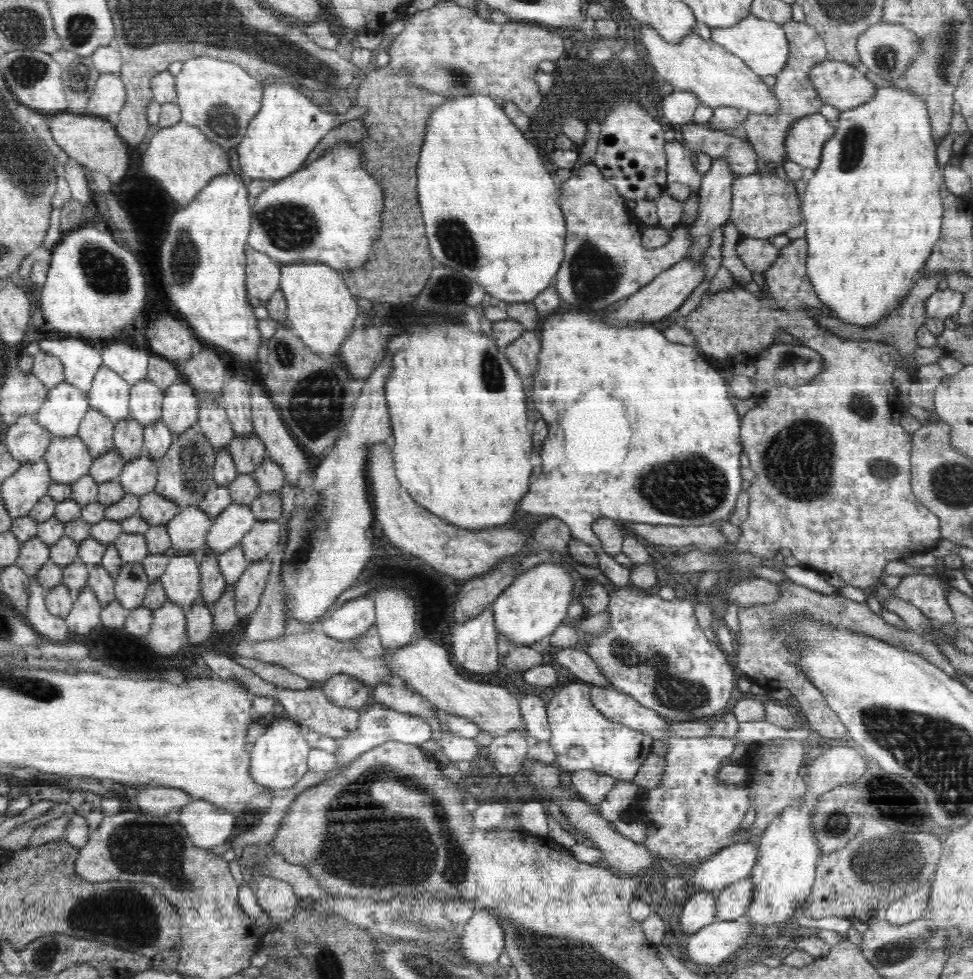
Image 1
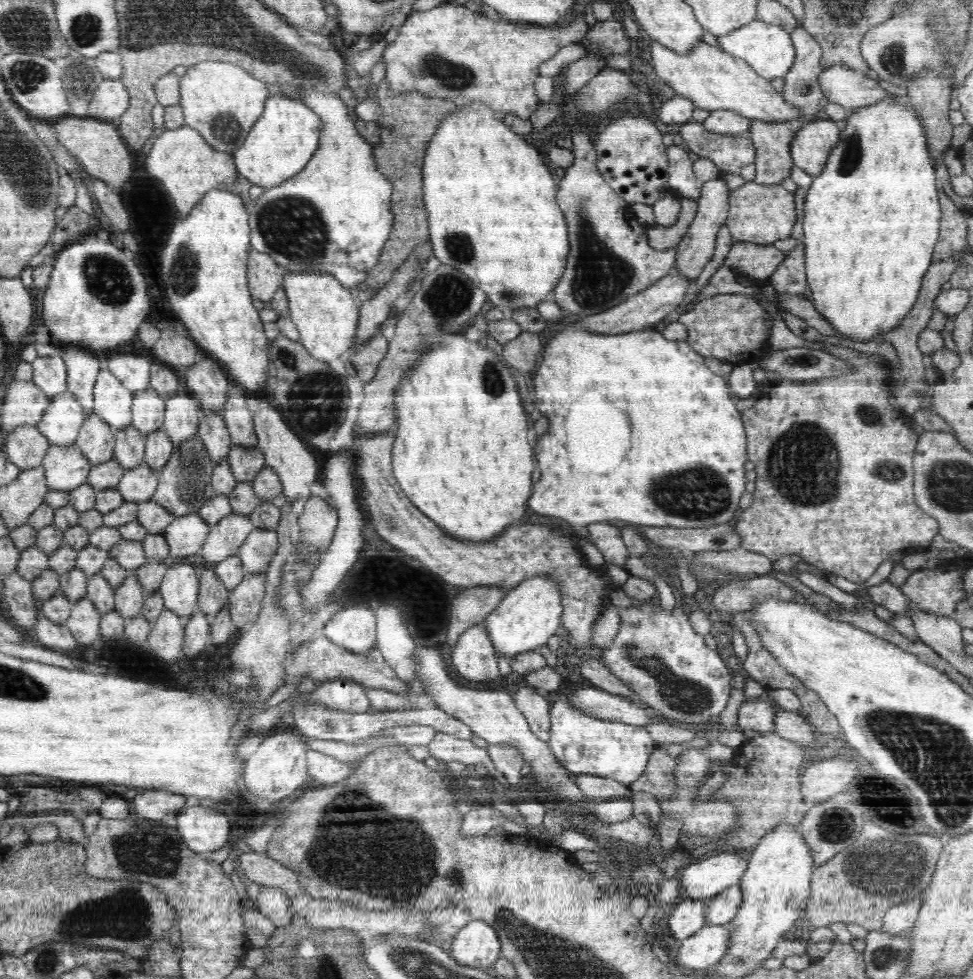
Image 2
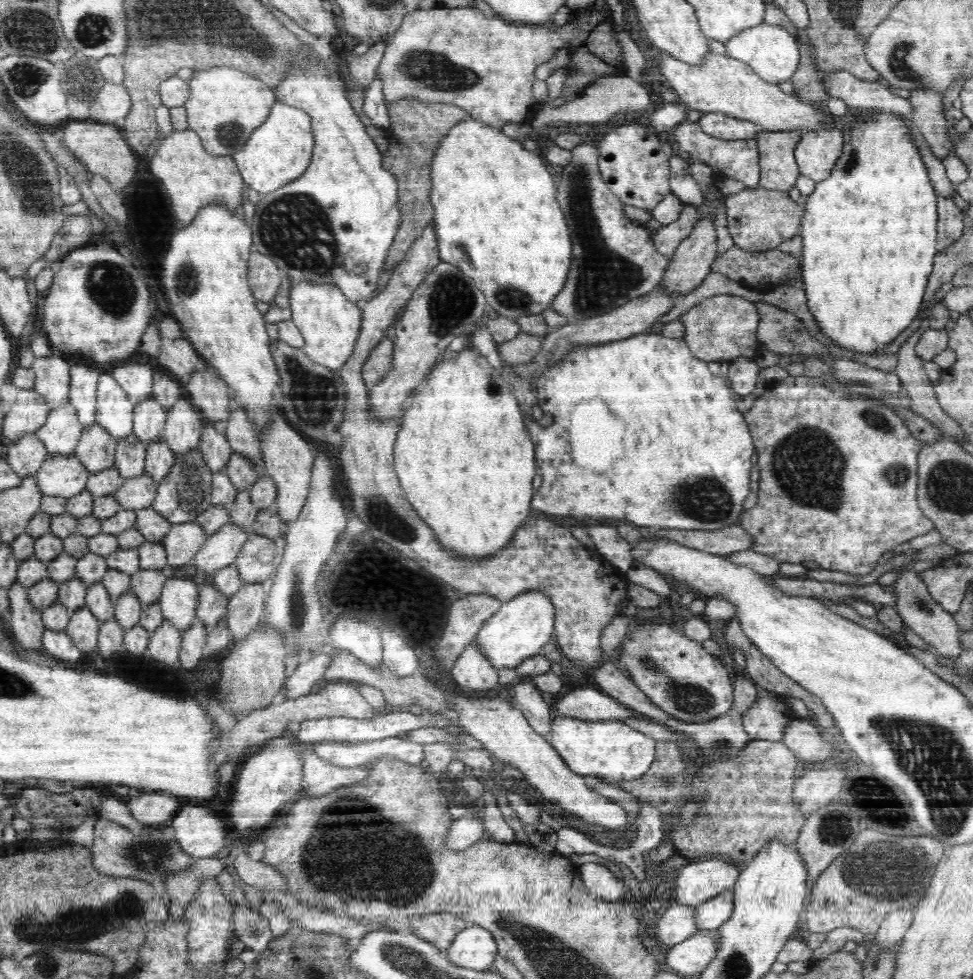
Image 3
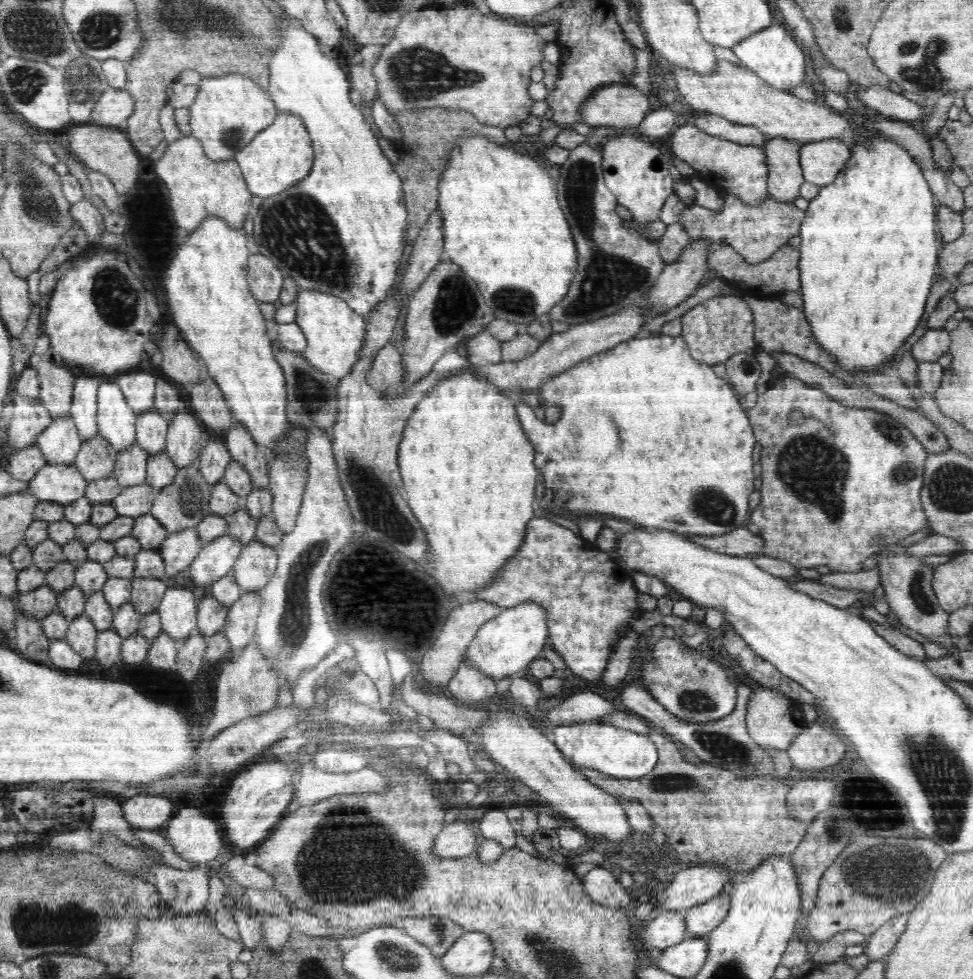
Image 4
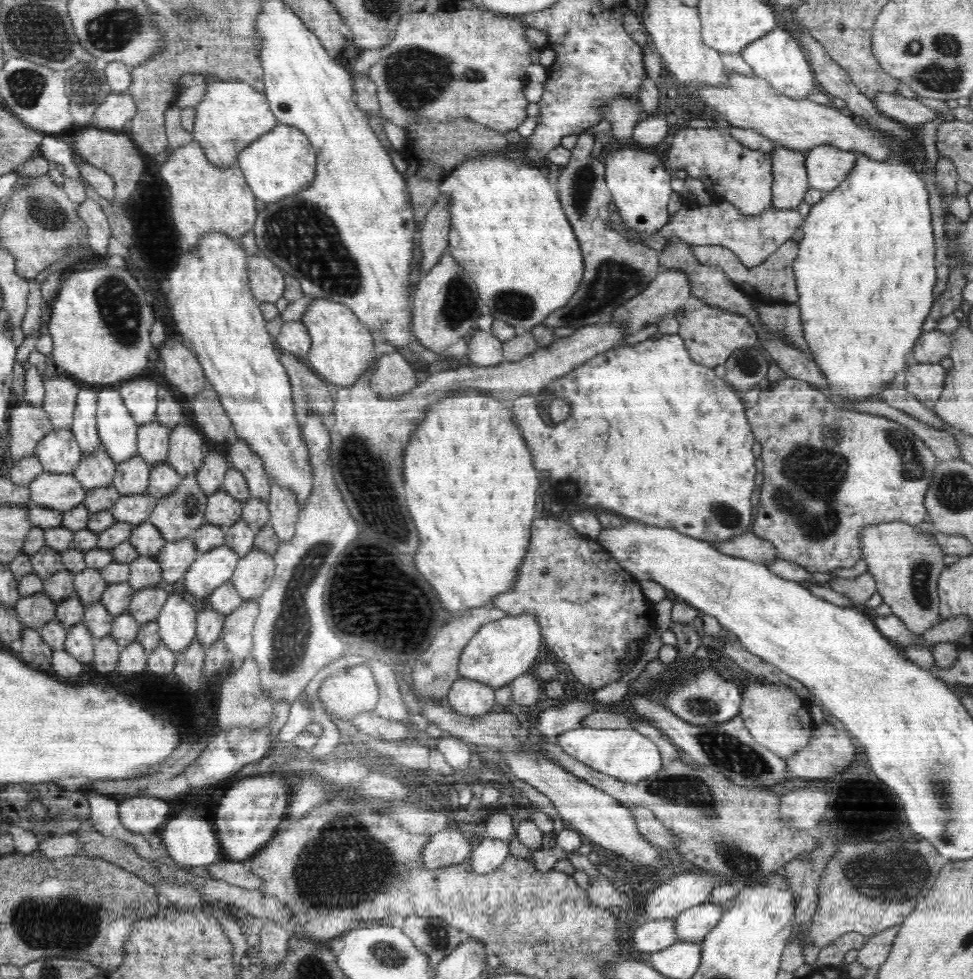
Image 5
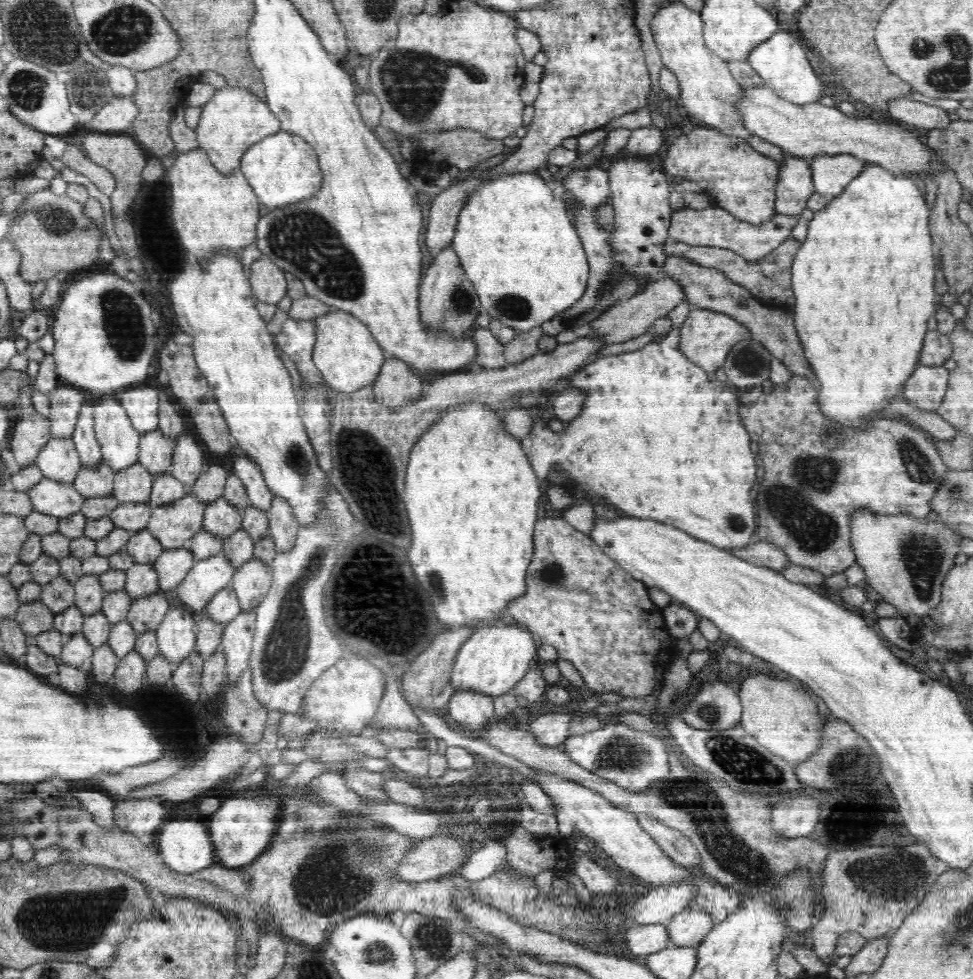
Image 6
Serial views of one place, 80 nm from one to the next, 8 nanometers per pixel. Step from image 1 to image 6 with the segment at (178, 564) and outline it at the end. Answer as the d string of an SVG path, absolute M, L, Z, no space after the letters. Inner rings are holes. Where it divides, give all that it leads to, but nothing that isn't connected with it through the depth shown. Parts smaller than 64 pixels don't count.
M170 606L155 633L160 653L167 662L178 666L195 650L194 617L182 606Z

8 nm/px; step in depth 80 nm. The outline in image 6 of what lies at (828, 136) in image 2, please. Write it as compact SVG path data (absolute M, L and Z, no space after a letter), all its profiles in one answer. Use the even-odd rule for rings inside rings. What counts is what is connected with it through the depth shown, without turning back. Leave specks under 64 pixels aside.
M852 155L818 156L809 161L815 192L831 195L831 198L844 194L849 184L866 168L863 160Z

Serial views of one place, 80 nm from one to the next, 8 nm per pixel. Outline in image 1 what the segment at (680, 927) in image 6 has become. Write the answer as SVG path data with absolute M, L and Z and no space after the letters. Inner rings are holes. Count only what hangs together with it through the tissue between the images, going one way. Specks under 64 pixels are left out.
M748 877L740 879L717 893L716 920L740 919L750 906L752 894L754 894L754 887L750 886Z

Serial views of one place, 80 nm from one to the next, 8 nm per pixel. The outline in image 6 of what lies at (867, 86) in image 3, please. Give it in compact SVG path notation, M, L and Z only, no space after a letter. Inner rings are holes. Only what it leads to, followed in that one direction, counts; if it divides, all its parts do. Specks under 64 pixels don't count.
M910 97L892 101L889 112L885 116L893 122L904 124L904 126L915 127L921 132L926 132L932 129L946 128L953 123L949 114L936 106L928 106L914 101Z

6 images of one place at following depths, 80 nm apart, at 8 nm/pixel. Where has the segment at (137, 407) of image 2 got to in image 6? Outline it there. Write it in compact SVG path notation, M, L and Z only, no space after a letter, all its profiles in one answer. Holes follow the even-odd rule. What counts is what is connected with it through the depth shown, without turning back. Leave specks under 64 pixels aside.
M159 428L150 434L140 435L140 464L154 476L168 473L173 464L174 447L175 440L164 436Z

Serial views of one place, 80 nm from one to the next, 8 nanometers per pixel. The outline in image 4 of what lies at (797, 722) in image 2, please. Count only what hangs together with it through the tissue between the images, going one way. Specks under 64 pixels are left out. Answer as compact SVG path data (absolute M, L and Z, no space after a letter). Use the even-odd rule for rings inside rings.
M814 721L790 744L788 757L794 768L820 772L842 760L846 746L820 723Z

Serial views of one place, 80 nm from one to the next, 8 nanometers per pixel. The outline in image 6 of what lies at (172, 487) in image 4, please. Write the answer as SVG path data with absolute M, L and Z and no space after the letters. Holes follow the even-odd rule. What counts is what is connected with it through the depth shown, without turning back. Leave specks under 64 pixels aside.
M192 491L152 510L147 530L165 551L178 551L203 530L205 506Z

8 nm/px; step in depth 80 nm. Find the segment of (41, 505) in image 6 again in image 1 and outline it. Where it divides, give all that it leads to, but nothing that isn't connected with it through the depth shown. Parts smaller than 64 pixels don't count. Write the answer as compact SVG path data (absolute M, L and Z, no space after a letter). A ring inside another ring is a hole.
M78 435L69 438L52 437L43 456L50 469L50 479L71 485L89 472L94 456Z

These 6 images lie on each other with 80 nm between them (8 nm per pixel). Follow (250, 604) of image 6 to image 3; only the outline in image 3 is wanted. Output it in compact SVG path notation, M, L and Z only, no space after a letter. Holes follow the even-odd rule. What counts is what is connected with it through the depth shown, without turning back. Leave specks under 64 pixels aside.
M255 533L249 536L234 562L245 584L266 584L278 563L278 543Z

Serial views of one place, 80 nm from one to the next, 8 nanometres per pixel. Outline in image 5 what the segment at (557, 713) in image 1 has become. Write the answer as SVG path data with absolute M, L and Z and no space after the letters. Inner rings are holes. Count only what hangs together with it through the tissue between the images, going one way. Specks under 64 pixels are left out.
M578 727L558 735L555 743L578 762L623 783L644 782L662 768L657 744L636 729Z

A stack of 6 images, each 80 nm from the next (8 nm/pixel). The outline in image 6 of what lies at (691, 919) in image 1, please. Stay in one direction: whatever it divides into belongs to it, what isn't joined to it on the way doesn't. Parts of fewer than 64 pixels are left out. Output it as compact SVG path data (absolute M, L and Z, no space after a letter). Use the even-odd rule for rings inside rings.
M666 924L634 925L625 936L627 948L638 957L645 957L672 944L668 940Z

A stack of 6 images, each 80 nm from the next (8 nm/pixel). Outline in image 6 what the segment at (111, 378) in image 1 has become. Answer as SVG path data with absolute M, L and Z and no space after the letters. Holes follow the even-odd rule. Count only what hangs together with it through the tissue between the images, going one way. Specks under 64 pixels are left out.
M104 397L98 404L94 405L94 432L101 446L101 453L104 462L110 470L126 470L139 461L139 440L140 434L134 430L130 417L126 414L125 408L119 400Z

